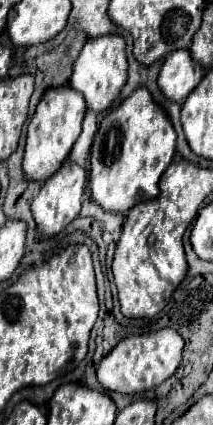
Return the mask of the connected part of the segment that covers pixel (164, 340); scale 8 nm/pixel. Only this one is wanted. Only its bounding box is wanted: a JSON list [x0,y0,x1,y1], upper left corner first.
[97,328,183,394]

